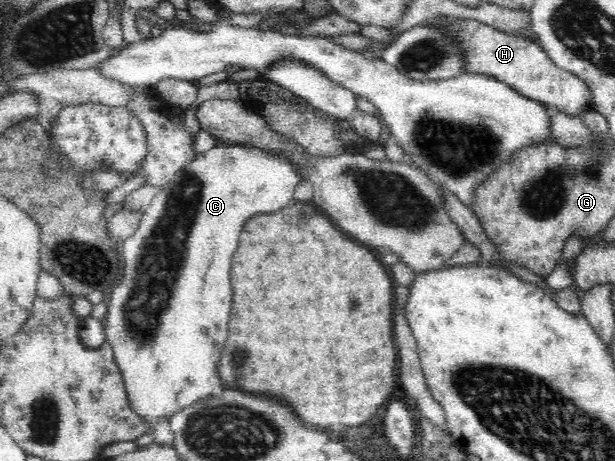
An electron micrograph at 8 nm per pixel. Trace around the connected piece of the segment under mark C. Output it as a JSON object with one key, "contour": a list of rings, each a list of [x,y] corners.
{"contour":[[[218,144],[205,153],[198,153],[195,160],[179,171],[169,182],[165,189],[161,189],[146,208],[139,222],[139,228],[135,234],[124,240],[122,244],[123,277],[113,291],[107,307],[107,315],[103,318],[103,329],[105,329],[105,341],[111,345],[113,357],[127,390],[127,398],[130,402],[131,410],[134,410],[145,422],[148,422],[148,428],[155,428],[161,418],[171,418],[171,414],[203,400],[213,394],[213,390],[218,386],[223,386],[219,377],[218,364],[223,350],[226,346],[229,334],[229,320],[231,316],[231,302],[233,302],[233,290],[231,290],[231,265],[232,256],[237,250],[239,237],[241,236],[242,226],[253,215],[257,213],[274,213],[290,203],[294,202],[293,192],[295,186],[301,182],[303,175],[299,170],[284,158],[273,156],[272,152],[266,152],[266,149],[253,146]]]}

